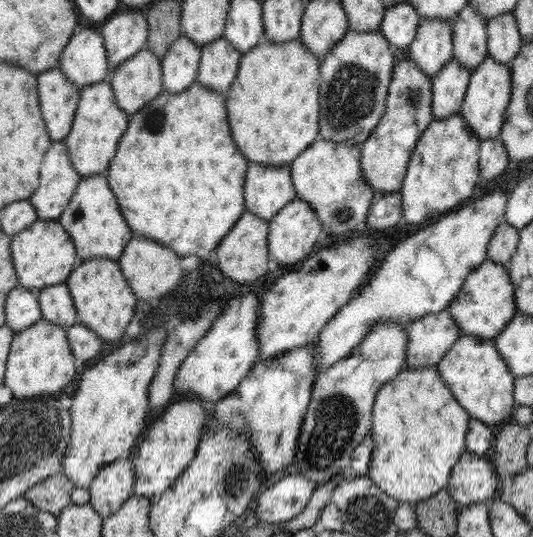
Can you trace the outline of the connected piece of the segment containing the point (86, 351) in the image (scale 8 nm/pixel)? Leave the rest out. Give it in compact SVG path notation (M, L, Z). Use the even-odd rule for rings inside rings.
M77 322L67 330L67 339L76 359L86 362L99 358L108 350L104 340L87 326Z

